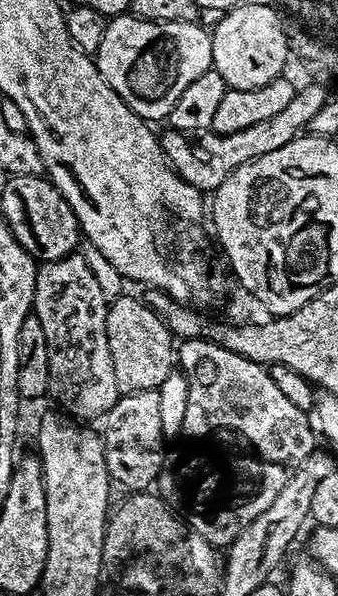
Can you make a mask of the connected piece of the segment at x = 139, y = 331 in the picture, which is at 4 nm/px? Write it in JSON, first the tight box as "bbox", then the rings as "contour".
{"bbox":[107,294,175,392],"contour":[[[121,294],[109,304],[107,345],[111,349],[111,365],[115,365],[118,392],[155,391],[163,385],[163,381],[167,381],[167,377],[175,369],[175,336],[169,332],[169,326],[145,304],[144,298]]]}

